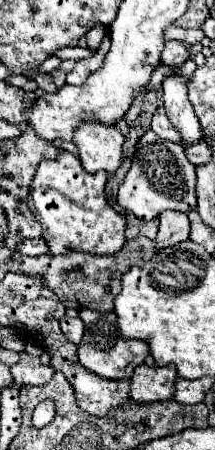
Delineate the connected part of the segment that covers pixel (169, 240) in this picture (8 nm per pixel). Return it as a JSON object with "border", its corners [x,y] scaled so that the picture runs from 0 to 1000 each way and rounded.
{"border":[[[758,471],[740,480],[740,520],[721,529],[721,547],[730,556],[758,556],[777,547],[805,547],[805,542],[833,542],[851,533],[879,529],[879,489],[870,489],[870,476],[842,476],[842,471]]]}

